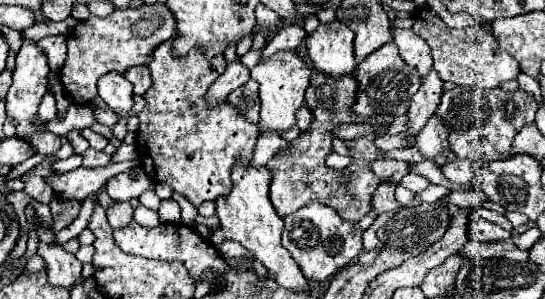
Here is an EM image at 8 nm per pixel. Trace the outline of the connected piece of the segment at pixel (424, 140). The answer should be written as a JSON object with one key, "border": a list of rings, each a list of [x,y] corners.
{"border":[[[432,116],[426,126],[418,132],[416,136],[416,148],[428,158],[432,160],[438,154],[446,154],[448,160],[454,160],[454,152],[450,152],[448,146],[448,128],[442,124],[442,120],[438,116]]]}

